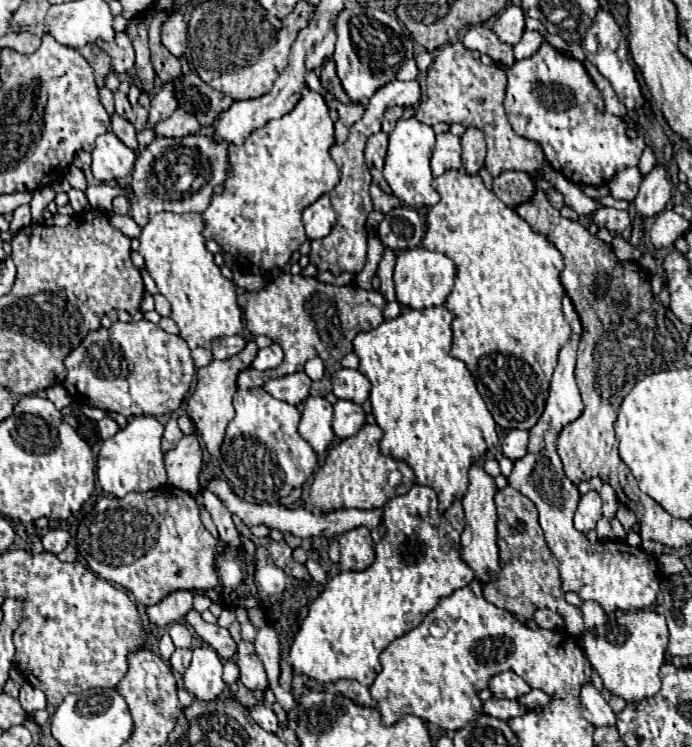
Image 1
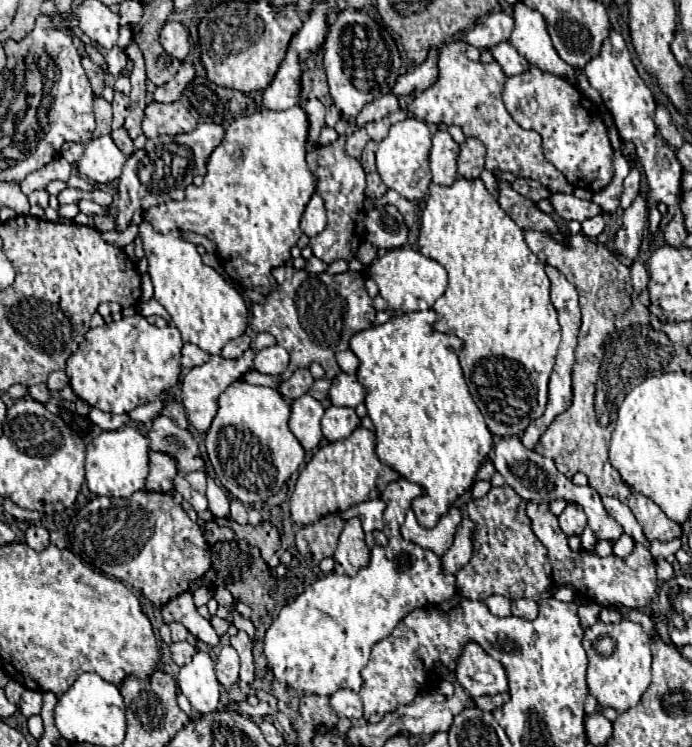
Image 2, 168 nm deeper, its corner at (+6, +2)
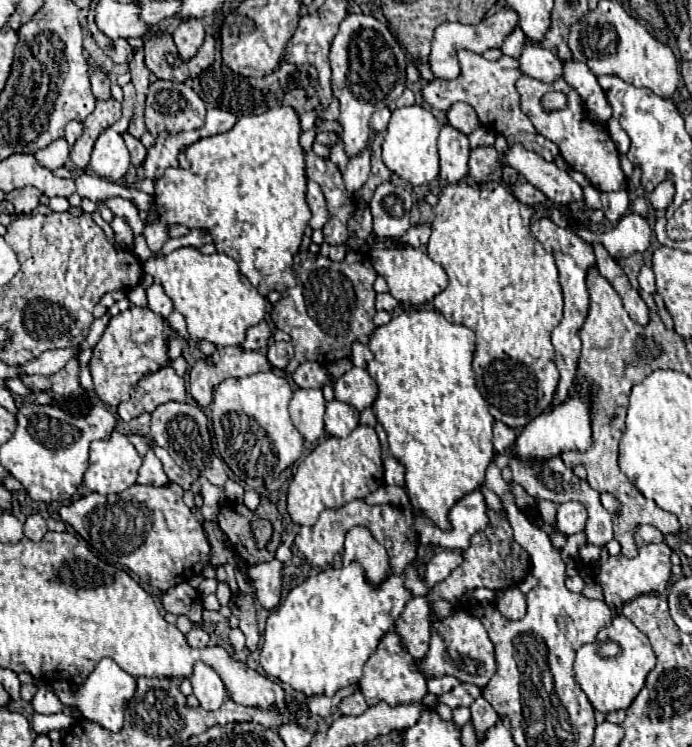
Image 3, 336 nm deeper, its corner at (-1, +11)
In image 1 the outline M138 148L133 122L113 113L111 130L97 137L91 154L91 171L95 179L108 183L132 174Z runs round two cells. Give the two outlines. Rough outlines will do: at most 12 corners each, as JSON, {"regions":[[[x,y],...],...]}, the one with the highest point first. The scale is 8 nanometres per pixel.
{"regions":[[[113,113],[111,131],[124,145],[138,151],[133,122]],[[113,131],[97,137],[95,179],[108,183],[133,173],[137,151]]]}

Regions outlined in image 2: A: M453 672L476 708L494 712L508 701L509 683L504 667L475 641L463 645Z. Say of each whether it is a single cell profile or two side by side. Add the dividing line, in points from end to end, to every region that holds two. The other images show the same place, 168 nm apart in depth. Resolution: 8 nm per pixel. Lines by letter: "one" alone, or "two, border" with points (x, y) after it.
A: two, border (506, 694), (501, 692), (471, 698)

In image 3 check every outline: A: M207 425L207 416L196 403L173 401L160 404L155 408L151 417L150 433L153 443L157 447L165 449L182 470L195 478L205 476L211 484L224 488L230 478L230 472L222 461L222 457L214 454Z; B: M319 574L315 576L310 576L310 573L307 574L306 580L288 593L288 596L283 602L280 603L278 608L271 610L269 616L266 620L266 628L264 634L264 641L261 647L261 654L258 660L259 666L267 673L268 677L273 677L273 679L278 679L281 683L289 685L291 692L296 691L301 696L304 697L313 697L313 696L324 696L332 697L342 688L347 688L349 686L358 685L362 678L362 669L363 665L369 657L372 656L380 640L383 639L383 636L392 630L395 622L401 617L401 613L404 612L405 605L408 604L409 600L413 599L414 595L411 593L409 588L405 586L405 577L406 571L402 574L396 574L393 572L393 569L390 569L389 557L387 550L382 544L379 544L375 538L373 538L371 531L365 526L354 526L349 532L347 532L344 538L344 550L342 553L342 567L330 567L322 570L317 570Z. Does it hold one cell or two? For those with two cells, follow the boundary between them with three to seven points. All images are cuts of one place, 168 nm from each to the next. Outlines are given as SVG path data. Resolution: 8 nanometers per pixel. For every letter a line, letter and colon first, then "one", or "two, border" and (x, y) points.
A: one
B: two, border (342, 565), (355, 561), (362, 568), (364, 575), (375, 584), (385, 579), (389, 568)

